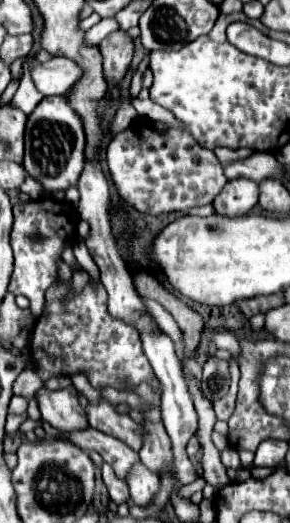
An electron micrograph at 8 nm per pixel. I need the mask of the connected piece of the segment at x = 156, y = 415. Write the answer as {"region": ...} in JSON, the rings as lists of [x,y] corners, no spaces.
{"region":[[[141,385],[137,391],[149,405],[153,405],[153,411],[145,413],[149,419],[147,427],[147,437],[143,443],[143,449],[139,451],[141,463],[147,465],[147,469],[155,471],[159,475],[159,469],[163,469],[163,461],[171,461],[171,441],[165,433],[165,427],[161,423],[161,411],[159,411],[159,397],[153,395],[149,385]]]}

